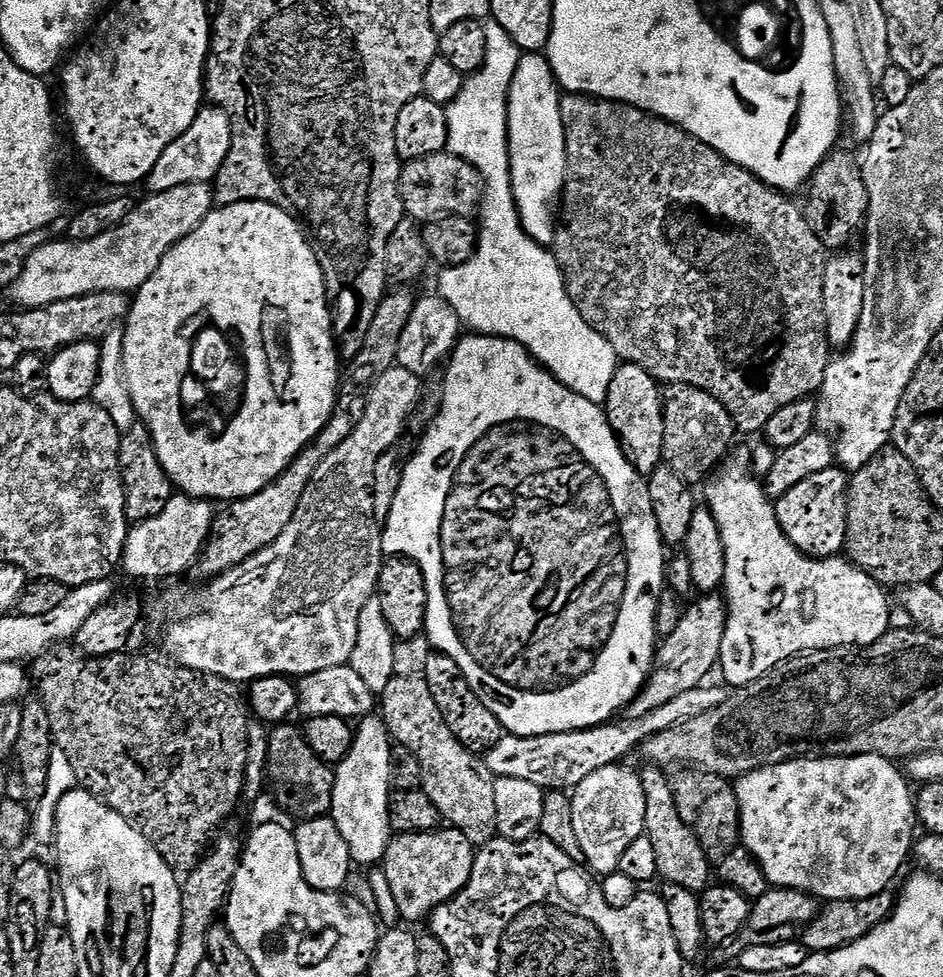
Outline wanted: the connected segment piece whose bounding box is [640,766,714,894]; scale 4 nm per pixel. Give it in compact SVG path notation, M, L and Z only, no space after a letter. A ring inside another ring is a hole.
M648 766L645 769L640 772L642 790L646 794L644 836L650 846L654 846L654 858L658 858L659 879L685 888L688 892L703 893L713 879L713 865L704 853L702 842L694 834L694 830L690 830L686 822L682 822L682 814L678 814L678 802L674 802L669 773L659 766Z

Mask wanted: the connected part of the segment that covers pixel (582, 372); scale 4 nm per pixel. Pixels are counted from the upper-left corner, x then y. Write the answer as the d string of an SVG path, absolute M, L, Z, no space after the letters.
M489 18L483 21L483 25L486 30L486 62L465 79L464 89L460 91L458 98L454 98L446 106L447 151L472 164L483 180L483 201L478 209L476 253L470 258L470 262L462 262L462 266L446 268L439 273L441 276L438 295L450 302L450 306L454 306L454 314L458 314L465 329L481 336L501 336L518 342L558 382L582 394L582 398L603 405L607 401L610 382L618 367L618 357L610 342L606 342L606 338L602 338L602 334L598 334L588 325L586 318L578 314L564 285L564 275L555 255L534 242L534 238L530 238L520 221L510 178L508 95L522 53L514 38L510 38L510 34L506 34L506 30L502 30L496 20Z

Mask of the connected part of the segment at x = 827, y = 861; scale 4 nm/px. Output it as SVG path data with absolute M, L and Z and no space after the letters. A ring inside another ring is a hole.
M819 754L813 755L811 758L801 758L799 760L787 760L781 764L771 764L765 768L759 768L754 770L750 774L739 777L735 781L734 787L736 789L736 797L738 798L738 806L740 807L740 839L742 841L743 847L747 848L748 853L752 855L753 861L760 865L760 868L764 871L764 876L767 878L769 885L774 888L789 888L790 890L798 890L799 892L806 892L809 896L816 897L817 901L820 902L831 902L833 900L861 900L862 898L874 898L874 894L879 892L887 892L893 886L892 879L900 872L900 867L903 866L907 860L910 860L910 853L914 848L914 835L912 836L912 831L917 831L918 821L916 819L916 801L914 799L913 789L908 789L908 784L910 785L910 780L903 771L900 772L895 763L886 758L882 758L878 754L858 754L857 756L822 756Z

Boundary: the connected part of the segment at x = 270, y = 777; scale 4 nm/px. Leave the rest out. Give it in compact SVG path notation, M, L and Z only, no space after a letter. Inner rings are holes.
M292 722L275 725L268 733L269 750L266 780L272 786L272 796L284 812L289 812L296 822L327 817L334 798L333 769L306 742L303 727L295 728Z

